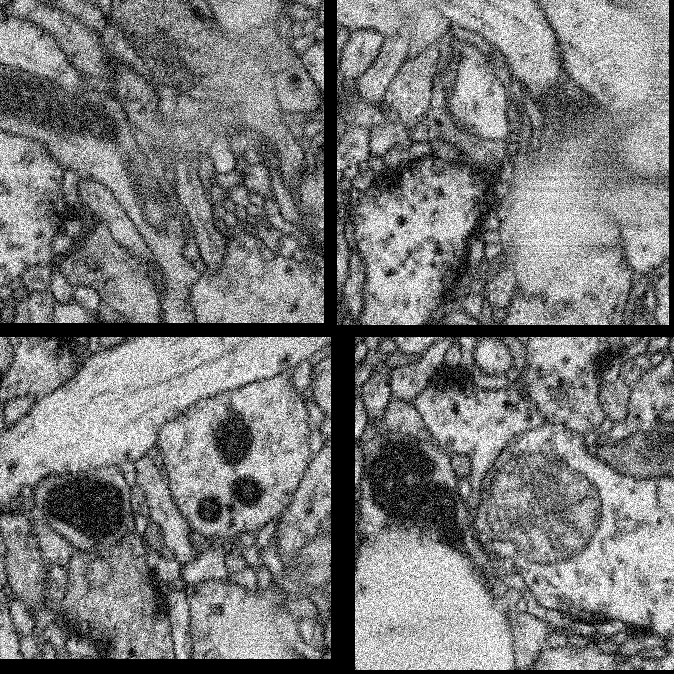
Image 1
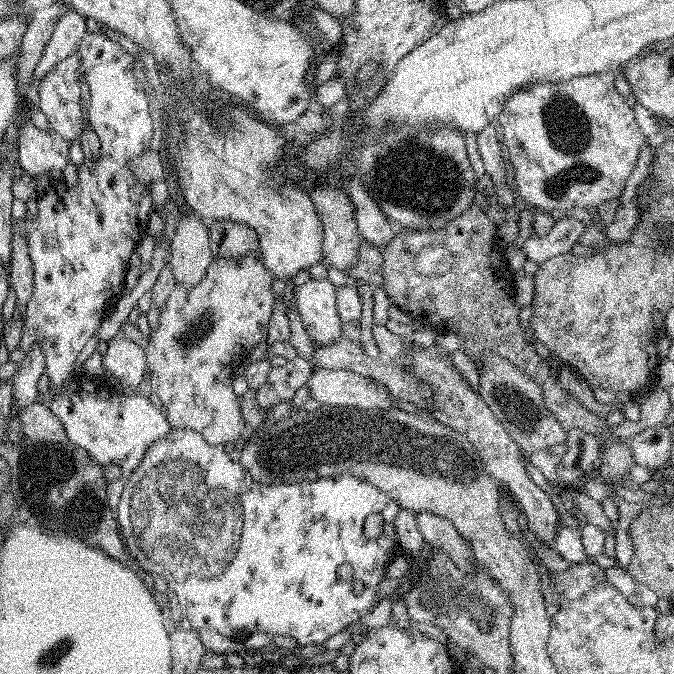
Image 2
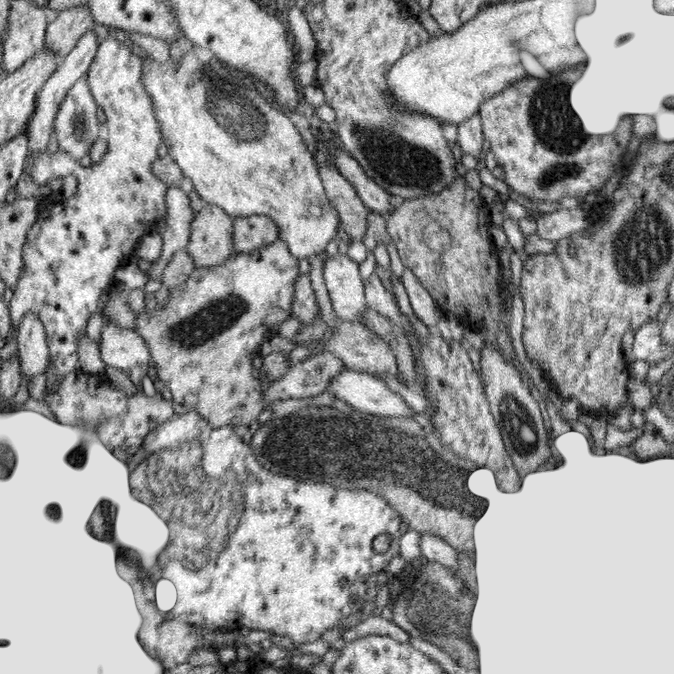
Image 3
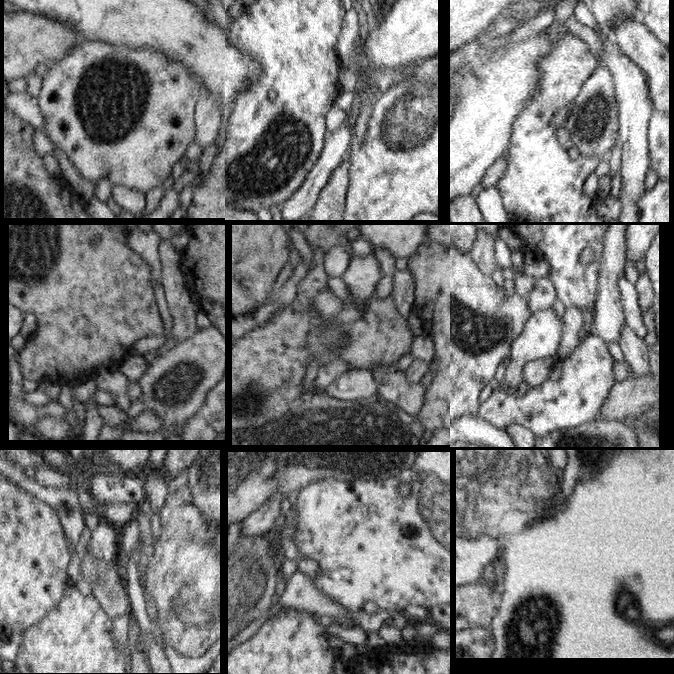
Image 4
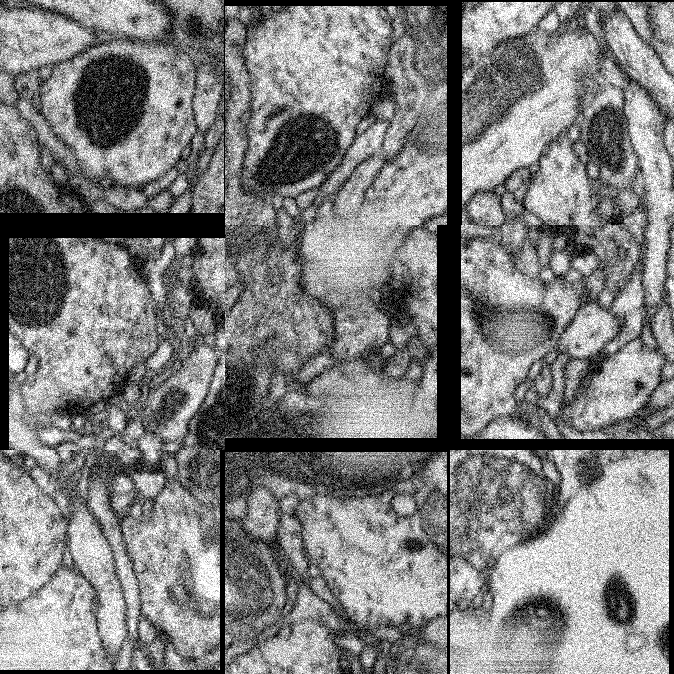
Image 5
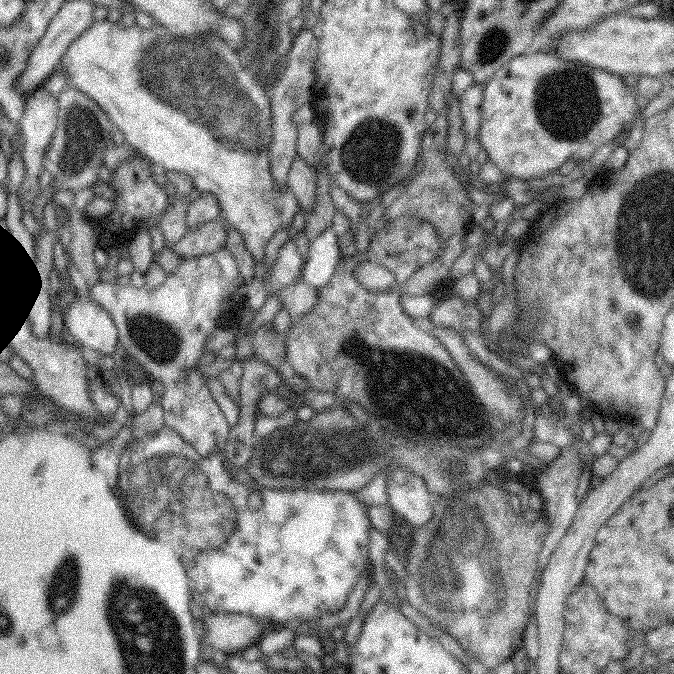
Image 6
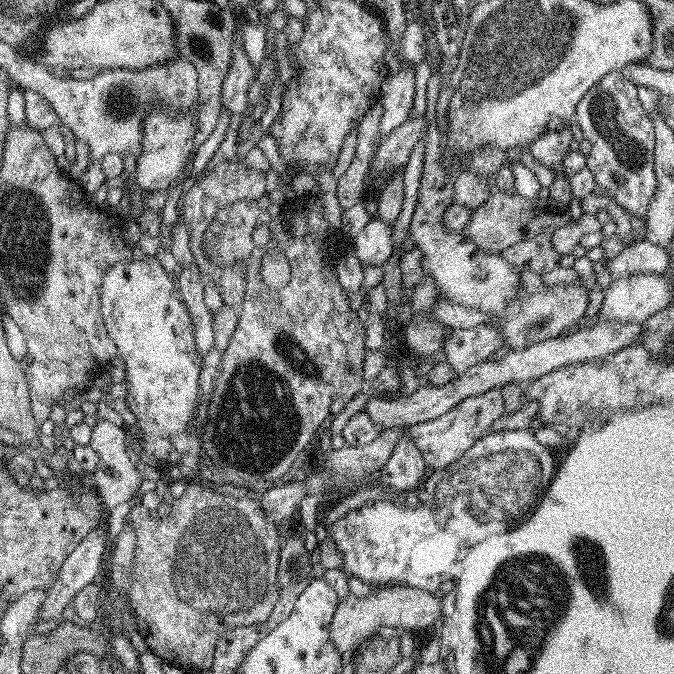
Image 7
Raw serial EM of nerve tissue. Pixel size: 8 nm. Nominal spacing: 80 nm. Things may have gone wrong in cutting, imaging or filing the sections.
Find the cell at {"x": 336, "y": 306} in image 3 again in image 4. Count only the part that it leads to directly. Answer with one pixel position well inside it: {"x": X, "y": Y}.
{"x": 364, "y": 275}

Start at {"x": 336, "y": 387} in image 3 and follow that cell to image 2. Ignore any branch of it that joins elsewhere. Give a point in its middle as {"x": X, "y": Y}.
{"x": 338, "y": 388}

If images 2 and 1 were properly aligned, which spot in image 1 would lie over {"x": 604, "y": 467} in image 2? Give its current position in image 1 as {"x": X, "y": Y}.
{"x": 244, "y": 110}

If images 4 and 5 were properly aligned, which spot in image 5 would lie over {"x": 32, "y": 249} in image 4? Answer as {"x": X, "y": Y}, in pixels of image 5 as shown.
{"x": 37, "y": 289}

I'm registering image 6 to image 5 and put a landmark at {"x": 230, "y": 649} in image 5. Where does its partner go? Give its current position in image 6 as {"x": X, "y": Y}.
{"x": 464, "y": 649}

